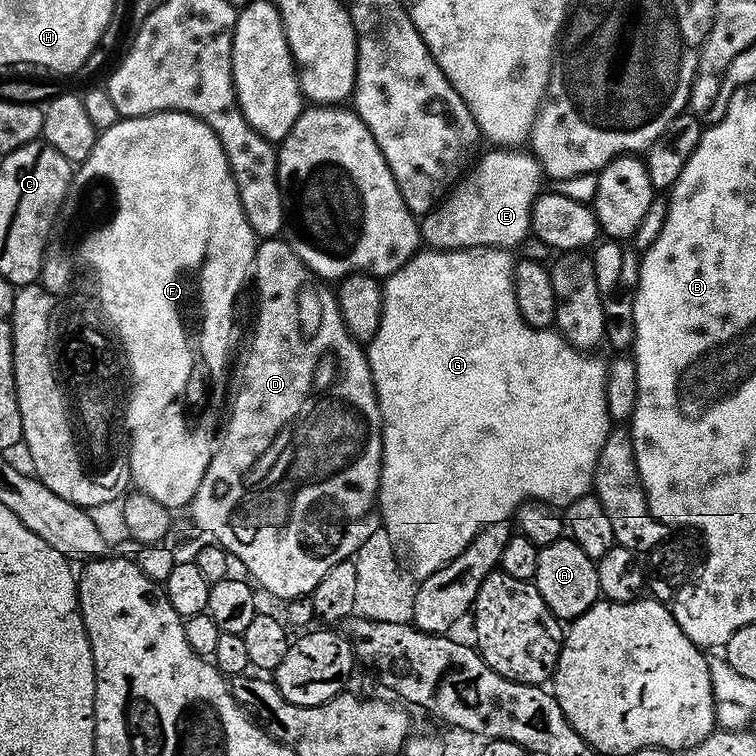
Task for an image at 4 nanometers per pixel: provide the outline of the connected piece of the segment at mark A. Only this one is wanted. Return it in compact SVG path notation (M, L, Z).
M561 538L539 549L535 585L552 609L552 615L564 622L572 622L586 614L601 599L597 561L591 560L571 538Z

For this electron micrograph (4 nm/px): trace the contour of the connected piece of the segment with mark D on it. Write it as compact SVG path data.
M268 238L257 247L256 262L254 265L254 284L255 280L256 288L260 291L260 317L256 320L256 337L252 340L252 353L248 356L248 369L244 372L244 385L241 386L240 393L237 394L236 401L232 404L232 417L230 417L229 420L227 417L226 428L228 424L228 433L226 433L225 436L223 433L222 443L215 449L212 464L208 467L206 478L202 482L202 486L196 495L194 501L194 509L196 508L194 519L196 523L200 525L201 533L207 534L207 532L212 532L211 539L219 544L233 561L240 560L241 566L249 572L247 575L251 577L257 585L260 583L270 595L277 596L281 602L287 602L289 600L303 600L311 597L313 590L322 582L322 578L326 578L326 574L330 574L330 570L334 570L334 566L338 566L340 561L349 555L348 547L350 547L352 543L354 543L353 545L357 543L356 523L358 523L371 508L373 511L380 494L380 475L383 474L384 470L384 415L380 409L380 395L376 392L376 380L372 375L369 353L365 351L365 349L364 352L360 349L363 348L361 341L357 340L356 337L352 335L351 329L348 328L348 323L344 320L344 315L340 312L339 299L334 295L333 289L331 292L331 290L308 269L307 262L284 241L284 238Z

